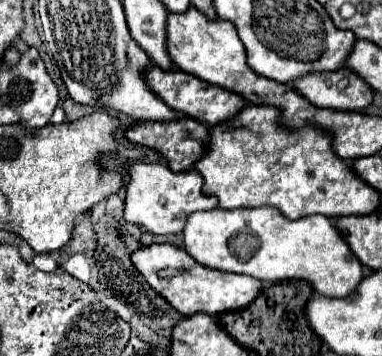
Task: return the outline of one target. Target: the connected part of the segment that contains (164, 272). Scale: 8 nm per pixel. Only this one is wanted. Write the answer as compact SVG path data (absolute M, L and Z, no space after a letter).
M146 245L136 249L130 255L134 267L142 273L146 283L180 313L180 315L194 315L194 313L210 313L218 315L220 311L232 311L236 307L244 307L244 303L252 303L256 291L260 291L262 283L250 275L238 273L224 273L218 269L210 269L198 265L184 249L174 245Z

